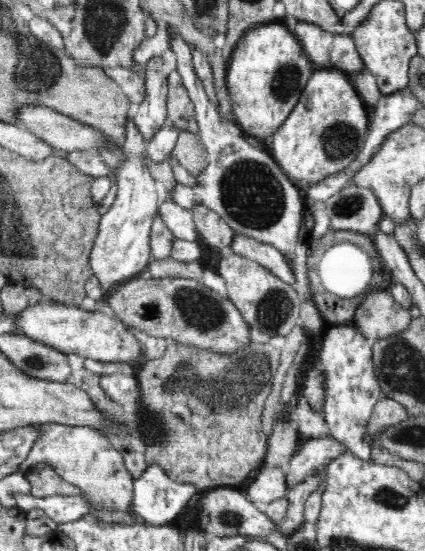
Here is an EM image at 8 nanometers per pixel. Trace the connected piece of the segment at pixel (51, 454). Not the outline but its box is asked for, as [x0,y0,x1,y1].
[19,423,149,525]

